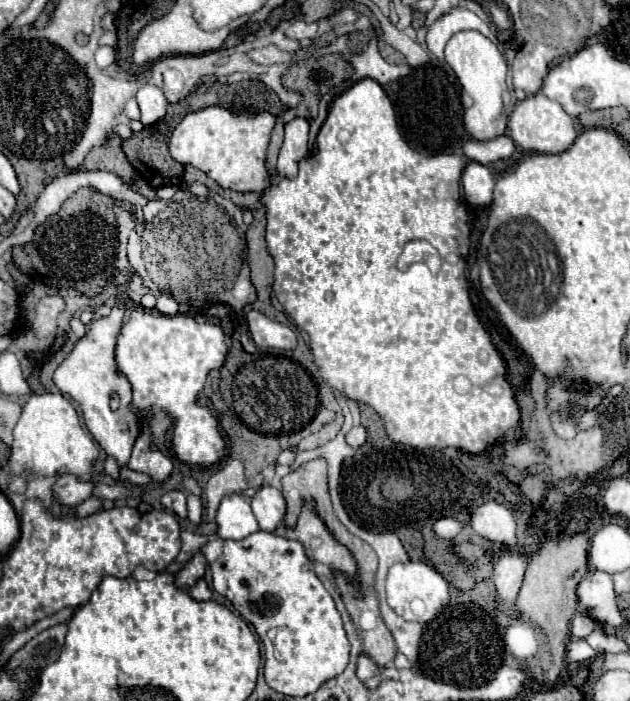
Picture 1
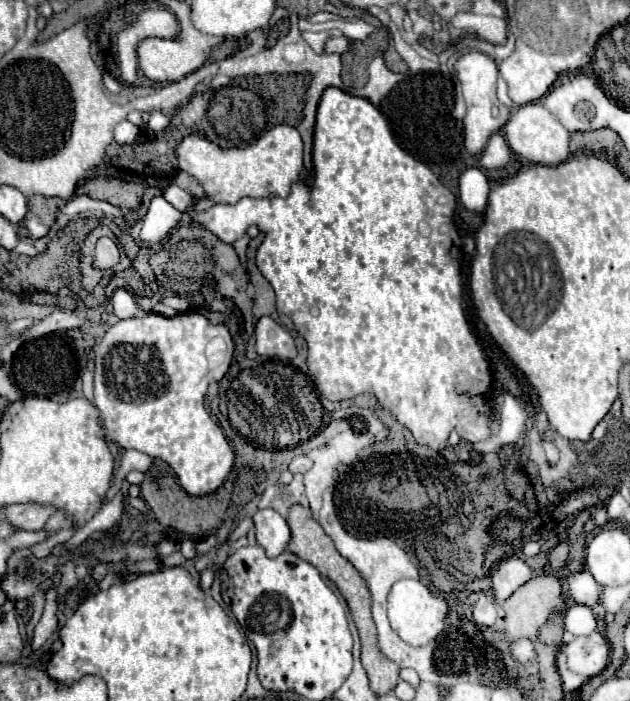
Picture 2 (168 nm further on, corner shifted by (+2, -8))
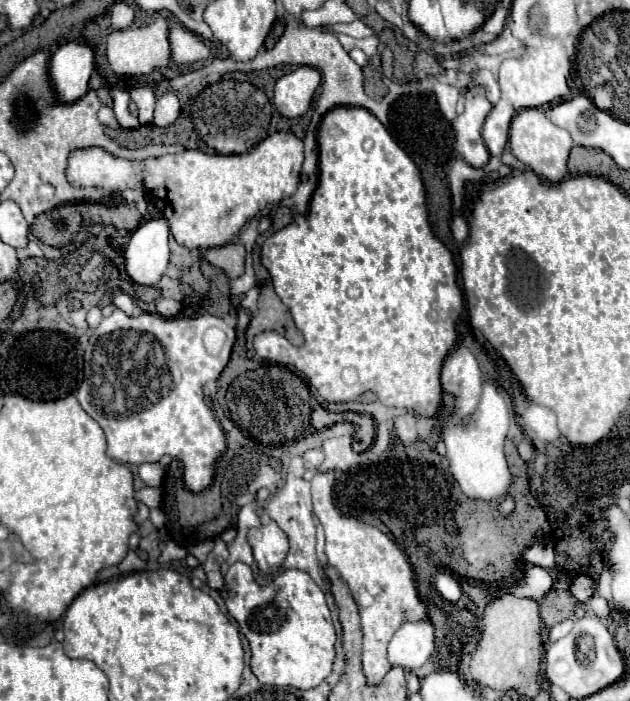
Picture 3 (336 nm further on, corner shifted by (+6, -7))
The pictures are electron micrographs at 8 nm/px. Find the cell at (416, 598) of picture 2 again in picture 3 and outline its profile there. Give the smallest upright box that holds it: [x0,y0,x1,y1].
[388,619,434,669]

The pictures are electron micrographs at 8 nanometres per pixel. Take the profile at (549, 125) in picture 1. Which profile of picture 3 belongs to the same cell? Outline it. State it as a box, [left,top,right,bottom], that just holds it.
[508,107,572,181]

